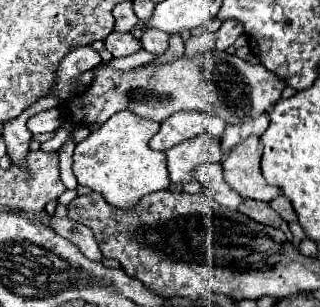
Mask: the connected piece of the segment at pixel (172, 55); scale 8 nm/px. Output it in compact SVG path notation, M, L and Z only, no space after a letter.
M172 35L172 41L170 41L170 47L168 51L155 59L156 64L172 63L184 55L184 41L180 39L180 35Z

